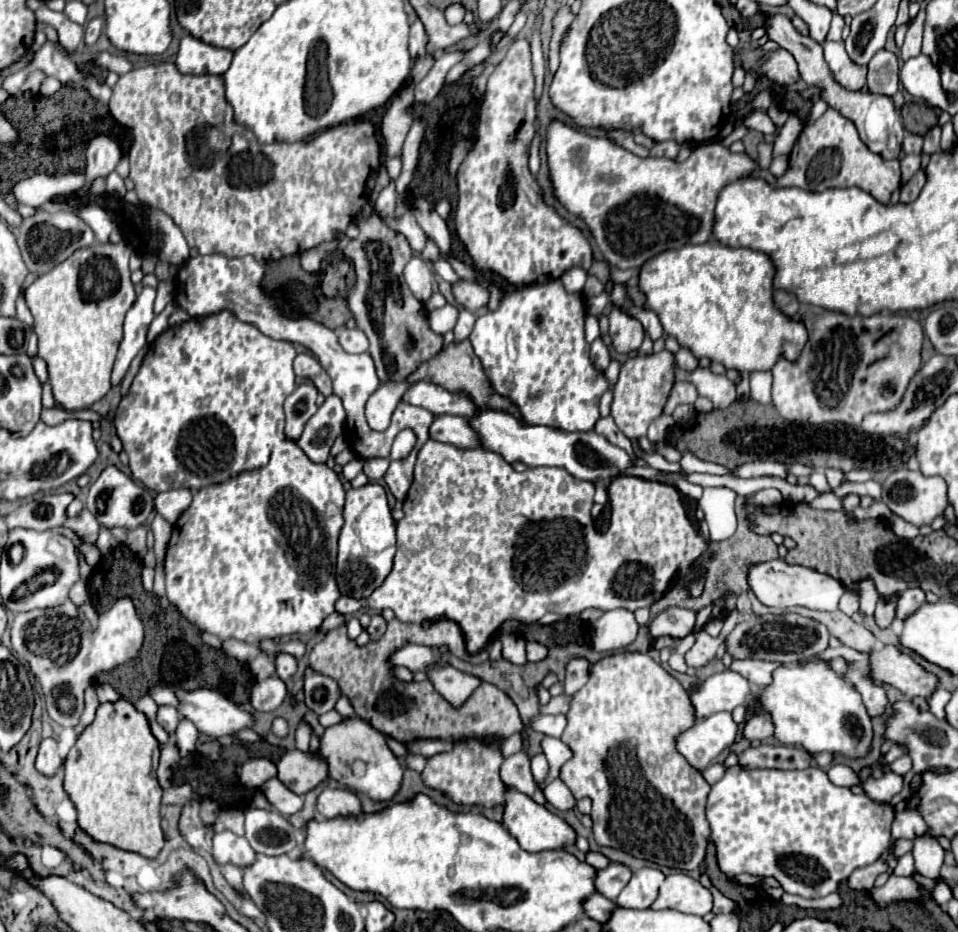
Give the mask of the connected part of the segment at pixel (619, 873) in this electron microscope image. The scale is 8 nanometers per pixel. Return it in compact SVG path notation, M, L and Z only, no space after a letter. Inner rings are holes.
M611 862L609 868L599 870L597 878L595 878L595 886L599 886L599 892L614 902L619 896L619 892L627 886L627 882L631 880L633 870L629 866L623 866L619 862Z

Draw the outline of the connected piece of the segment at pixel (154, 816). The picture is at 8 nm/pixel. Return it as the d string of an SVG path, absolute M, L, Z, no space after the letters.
M125 698L99 704L95 720L83 728L81 736L65 758L65 792L77 808L79 826L97 842L107 842L121 850L155 858L163 848L163 830L159 816L161 786L157 782L157 766L159 742L153 736L145 714L141 714Z

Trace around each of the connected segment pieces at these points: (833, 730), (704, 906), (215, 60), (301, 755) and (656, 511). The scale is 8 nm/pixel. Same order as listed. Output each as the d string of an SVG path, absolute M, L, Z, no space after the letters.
M827 662L781 666L773 674L773 682L761 688L747 702L759 698L763 712L769 712L775 722L775 738L789 746L801 746L811 754L831 752L835 758L857 760L865 758L873 740L871 718L859 702L859 694L837 676Z
M675 874L665 878L659 896L651 908L653 910L671 908L685 914L705 916L713 908L713 894L711 890L703 888L695 878L687 874Z
M189 34L183 36L175 66L181 74L225 74L231 64L233 52L207 46Z
M289 750L277 764L279 780L293 790L295 794L307 794L317 784L325 782L329 778L329 766L327 760L317 752L301 752L301 750Z
M429 438L429 440L425 442L425 446L421 448L421 452L419 452L417 466L415 466L415 480L413 480L413 484L411 484L411 488L409 488L409 494L407 494L407 498L405 498L405 504L403 504L405 518L397 524L397 534L399 534L399 538L397 538L397 554L395 554L393 570L391 570L391 574L385 578L383 586L379 586L379 590L375 590L375 594L371 594L371 598L367 598L367 604L369 604L371 608L375 608L375 610L391 608L391 610L395 612L395 618L399 618L401 622L417 622L417 624L419 624L419 622L423 622L425 618L427 618L427 620L449 618L449 620L453 620L453 622L459 624L459 628L461 628L461 632L463 632L463 636L465 636L465 646L467 646L467 650L469 650L471 654L475 654L475 652L479 652L479 650L483 650L483 648L487 646L487 642L493 638L495 630L497 630L505 620L519 620L519 622L525 622L525 624L533 624L533 622L537 622L545 612L557 612L557 614L561 614L561 616L567 616L567 614L573 614L573 612L583 612L585 608L599 608L599 610L603 610L603 612L615 610L615 608L627 608L627 610L633 612L633 610L637 610L637 608L641 608L641 606L651 606L651 604L655 604L657 600L663 598L663 594L667 592L669 580L673 578L673 574L675 574L679 568L691 566L691 562L695 562L695 558L701 558L701 556L707 552L705 540L699 536L699 532L691 526L691 522L689 522L687 516L685 516L685 508L683 508L683 504L681 504L681 494L679 494L679 490L677 490L675 486L665 484L665 482L643 480L643 478L635 478L635 476L615 478L615 482L609 484L611 522L609 522L609 528L607 528L605 534L599 534L599 532L595 530L595 524L593 524L593 518L591 518L593 494L595 494L595 486L591 486L589 482L575 482L573 478L567 478L567 474L563 474L563 470L555 470L555 468L535 468L535 470L531 470L531 468L527 468L527 470L523 470L523 472L515 472L515 470L511 468L511 464L505 462L505 460L503 460L499 454L495 454L495 452L485 452L485 450L455 450L455 446L447 446L447 444L443 444L443 442L437 442L437 440L431 440L431 438Z

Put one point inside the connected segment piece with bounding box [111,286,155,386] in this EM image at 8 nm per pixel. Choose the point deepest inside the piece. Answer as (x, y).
(138, 319)

